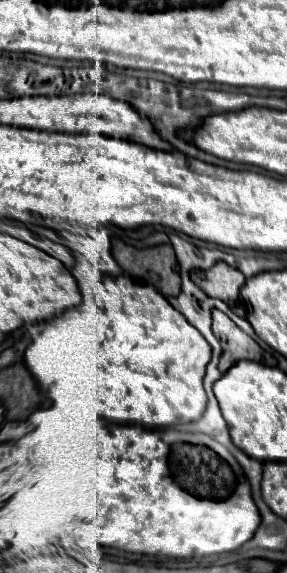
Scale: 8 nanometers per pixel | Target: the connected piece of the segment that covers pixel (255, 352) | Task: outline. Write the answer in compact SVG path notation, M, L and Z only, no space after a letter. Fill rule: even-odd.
M213 312L213 334L223 346L223 356L219 362L221 372L227 372L239 360L261 360L261 346L239 326L235 326L227 314Z

